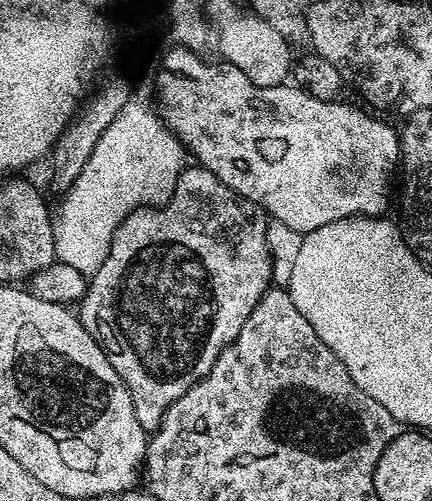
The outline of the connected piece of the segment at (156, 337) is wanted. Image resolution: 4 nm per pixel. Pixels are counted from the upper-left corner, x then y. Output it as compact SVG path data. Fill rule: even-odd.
M186 167L177 177L177 185L168 200L160 206L138 208L122 222L113 236L113 245L109 248L103 266L99 266L97 271L92 273L85 297L79 301L81 325L88 330L91 338L95 338L95 342L105 351L105 356L111 362L111 366L115 366L115 370L123 378L133 399L135 418L139 418L147 434L156 432L161 426L161 419L165 417L166 410L176 400L183 398L183 394L187 394L191 386L199 383L211 370L211 366L215 366L219 354L237 337L239 330L243 330L251 310L255 310L263 294L269 291L273 279L273 258L270 256L267 234L270 221L267 219L265 209L243 198L243 194L231 190L218 176L211 174L206 168L192 167Z

